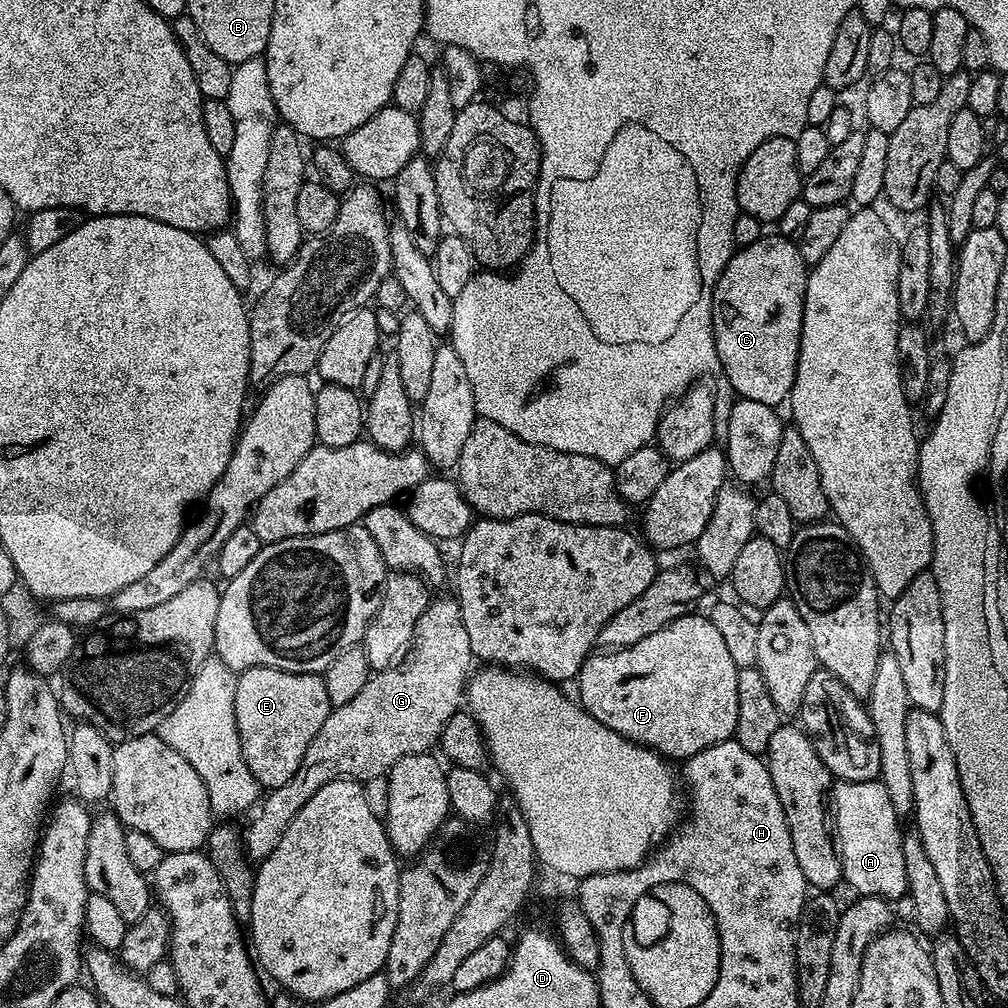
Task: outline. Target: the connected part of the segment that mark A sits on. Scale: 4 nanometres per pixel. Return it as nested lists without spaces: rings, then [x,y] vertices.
[[[879,779],[833,783],[830,789],[830,820],[834,825],[836,851],[840,853],[843,883],[848,883],[857,897],[879,896],[887,902],[894,902],[907,893],[901,821],[894,806],[890,806],[886,786]]]

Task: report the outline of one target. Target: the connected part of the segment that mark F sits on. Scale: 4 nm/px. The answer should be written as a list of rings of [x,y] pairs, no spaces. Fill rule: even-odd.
[[[707,615],[679,616],[674,622],[662,626],[662,630],[654,630],[654,634],[642,638],[642,642],[634,642],[634,646],[601,653],[601,656],[589,656],[580,667],[578,700],[589,714],[602,722],[602,726],[672,762],[683,762],[706,750],[706,746],[735,737],[738,726],[738,669],[734,658],[730,658],[730,650],[722,634],[718,634],[718,629]]]

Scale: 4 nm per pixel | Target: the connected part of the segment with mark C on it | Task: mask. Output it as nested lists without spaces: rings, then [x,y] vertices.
[[[764,234],[761,235],[758,242],[754,242],[745,248],[736,248],[728,260],[728,265],[722,270],[712,295],[712,333],[714,334],[714,342],[718,350],[722,376],[728,379],[728,384],[737,392],[737,397],[769,406],[777,406],[776,404],[782,403],[783,400],[785,403],[791,397],[798,358],[800,357],[800,335],[802,334],[802,322],[804,321],[804,299],[806,298],[809,271],[809,265],[805,264],[800,253],[799,243],[794,240],[787,240],[785,236],[779,234],[773,234],[773,236]]]

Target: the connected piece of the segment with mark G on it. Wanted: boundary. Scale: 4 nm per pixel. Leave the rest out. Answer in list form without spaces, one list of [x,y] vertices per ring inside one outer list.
[[[455,598],[433,599],[422,618],[418,618],[418,626],[414,626],[414,638],[403,660],[385,672],[373,672],[351,702],[335,705],[326,722],[322,722],[322,730],[314,734],[314,742],[310,742],[302,766],[298,766],[287,782],[271,789],[259,801],[256,817],[242,832],[248,860],[266,859],[274,846],[278,846],[294,814],[298,814],[322,786],[345,778],[361,782],[369,782],[375,776],[384,778],[398,758],[428,752],[431,744],[433,747],[439,741],[446,722],[461,711],[472,664],[470,637],[466,635],[466,626],[462,626],[459,602]]]

